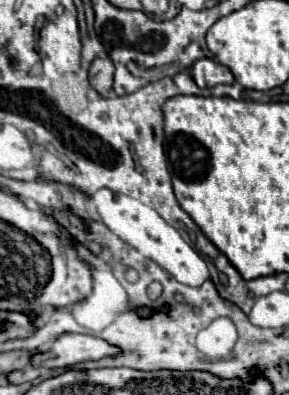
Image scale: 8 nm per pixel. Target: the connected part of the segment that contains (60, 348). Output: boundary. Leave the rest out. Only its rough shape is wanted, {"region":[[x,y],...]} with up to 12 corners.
{"region":[[65,333],[33,357],[35,367],[71,367],[121,349]]}

